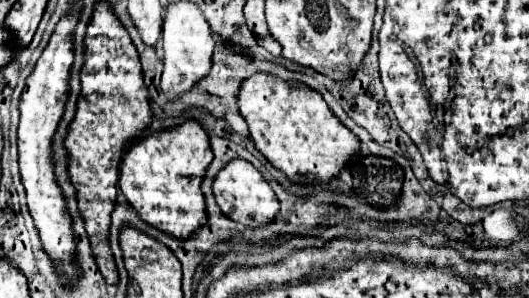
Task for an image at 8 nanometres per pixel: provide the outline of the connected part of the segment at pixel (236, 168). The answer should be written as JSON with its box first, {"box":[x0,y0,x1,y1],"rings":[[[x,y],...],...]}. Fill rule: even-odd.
{"box":[213,159,279,227],"rings":[[[233,159],[231,163],[227,163],[219,175],[213,181],[213,193],[217,199],[217,205],[221,207],[221,211],[237,223],[243,223],[245,227],[263,227],[269,225],[277,219],[279,213],[279,201],[271,189],[271,185],[261,177],[261,173],[247,161],[243,159]]]}

